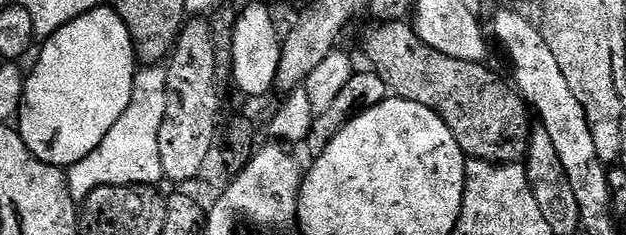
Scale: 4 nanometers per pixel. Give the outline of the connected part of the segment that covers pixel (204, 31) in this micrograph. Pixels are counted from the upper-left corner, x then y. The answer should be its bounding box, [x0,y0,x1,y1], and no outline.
[159,16,221,182]

